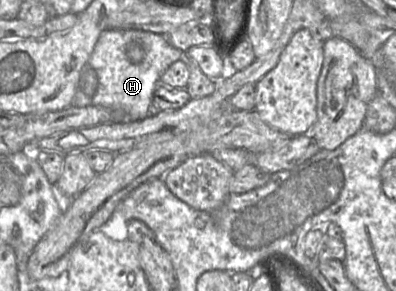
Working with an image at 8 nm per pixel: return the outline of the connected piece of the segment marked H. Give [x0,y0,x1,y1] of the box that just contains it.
[72,29,186,122]

